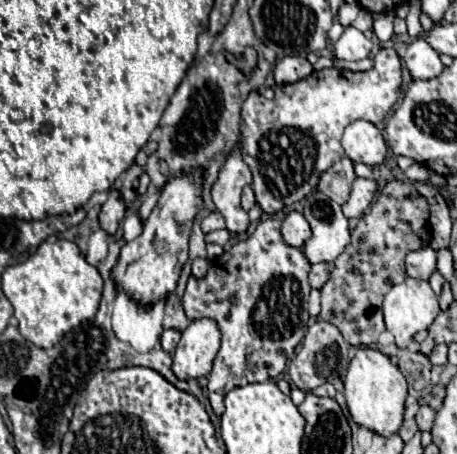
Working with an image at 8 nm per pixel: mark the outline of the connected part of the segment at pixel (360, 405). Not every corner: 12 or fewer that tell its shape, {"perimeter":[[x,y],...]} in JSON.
{"perimeter":[[374,348],[346,378],[356,424],[382,436],[402,426],[406,378]]}

